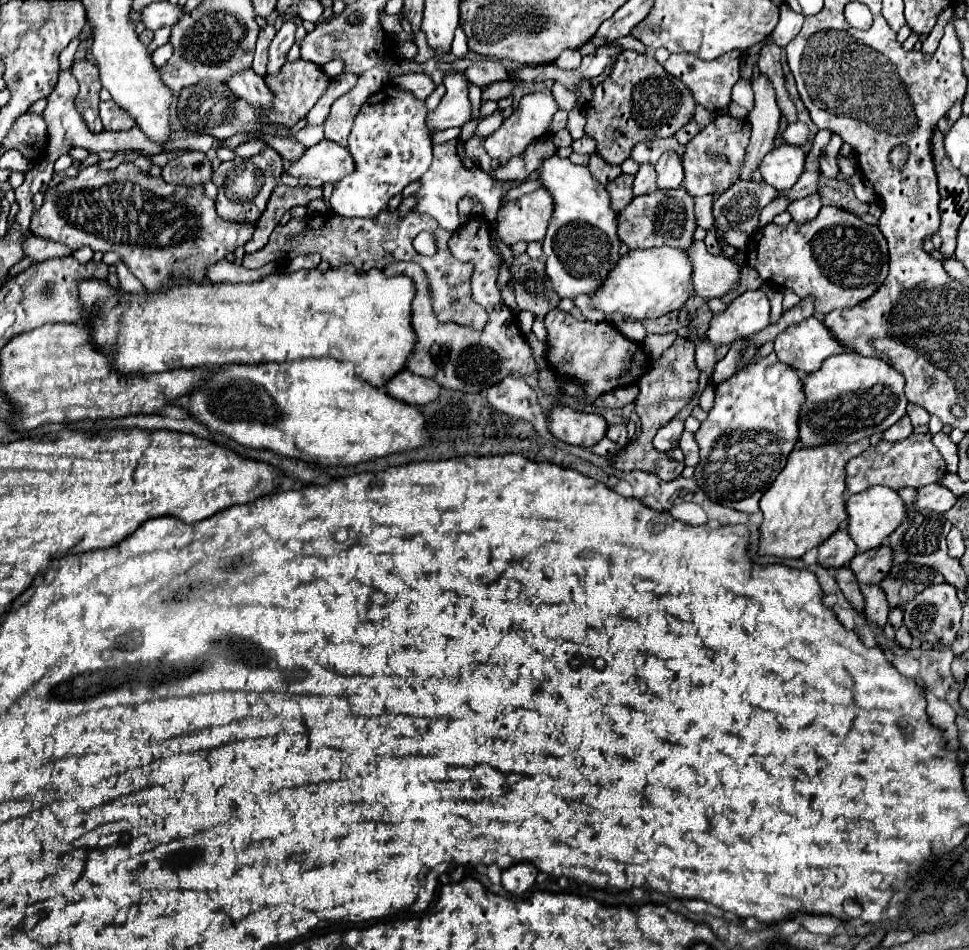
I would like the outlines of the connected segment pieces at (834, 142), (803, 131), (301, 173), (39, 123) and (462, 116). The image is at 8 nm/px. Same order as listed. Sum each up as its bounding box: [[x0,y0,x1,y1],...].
[[821,135,843,179],[785,121,809,145],[287,139,355,183],[3,113,49,163],[427,73,471,131]]

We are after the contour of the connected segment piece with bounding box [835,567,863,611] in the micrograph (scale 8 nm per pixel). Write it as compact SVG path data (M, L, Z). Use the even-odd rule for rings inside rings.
M839 567L839 569L835 569L835 579L837 579L837 585L841 587L843 595L853 605L853 609L863 611L863 595L859 593L859 583L855 579L855 573L849 567Z

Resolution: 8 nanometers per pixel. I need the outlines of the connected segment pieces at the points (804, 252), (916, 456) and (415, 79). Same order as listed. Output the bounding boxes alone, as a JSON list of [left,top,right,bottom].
[[749,207,889,313],[845,433,945,493],[395,73,435,99]]

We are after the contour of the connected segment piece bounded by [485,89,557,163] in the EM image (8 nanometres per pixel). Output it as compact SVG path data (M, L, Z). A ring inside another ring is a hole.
M545 89L545 91L541 91L541 93L525 95L521 99L519 107L511 113L511 117L505 119L503 125L501 125L493 135L489 135L489 137L485 139L485 149L487 149L489 157L495 157L495 159L499 159L501 163L507 163L509 157L521 155L531 141L535 141L535 139L539 139L541 135L547 133L547 127L549 127L551 117L553 117L555 111L557 111L557 105L555 105L553 95L551 95L549 89Z

